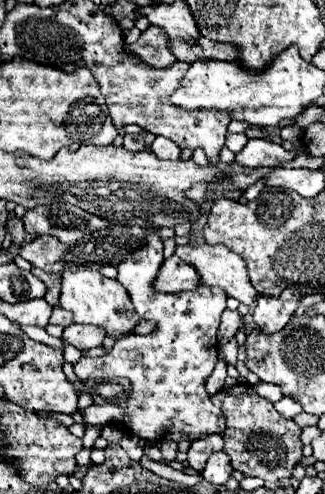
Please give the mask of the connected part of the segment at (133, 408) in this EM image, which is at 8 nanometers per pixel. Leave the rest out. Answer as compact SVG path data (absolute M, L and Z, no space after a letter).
M156 234L148 236L148 244L136 250L128 260L118 264L118 280L132 298L140 318L156 322L152 334L130 334L115 342L110 354L102 358L82 356L74 365L74 372L81 380L106 381L118 377L130 380L128 394L128 424L124 422L124 406L88 406L82 410L86 424L116 422L128 432L144 440L196 440L210 432L224 432L226 416L212 404L204 384L218 360L216 332L220 316L226 310L226 292L200 284L196 290L175 294L158 292L154 280L162 266L162 242Z

